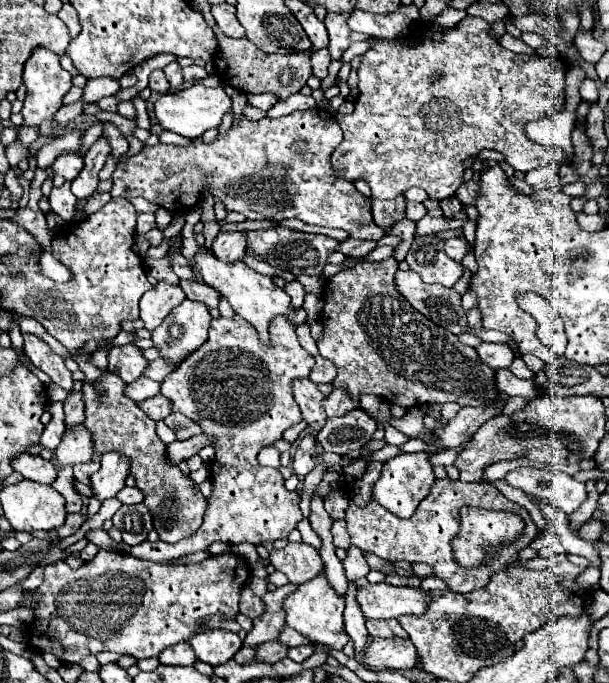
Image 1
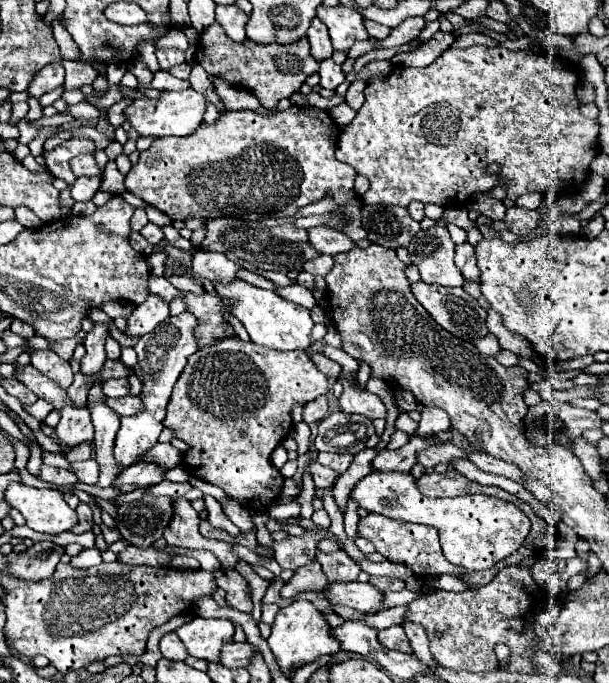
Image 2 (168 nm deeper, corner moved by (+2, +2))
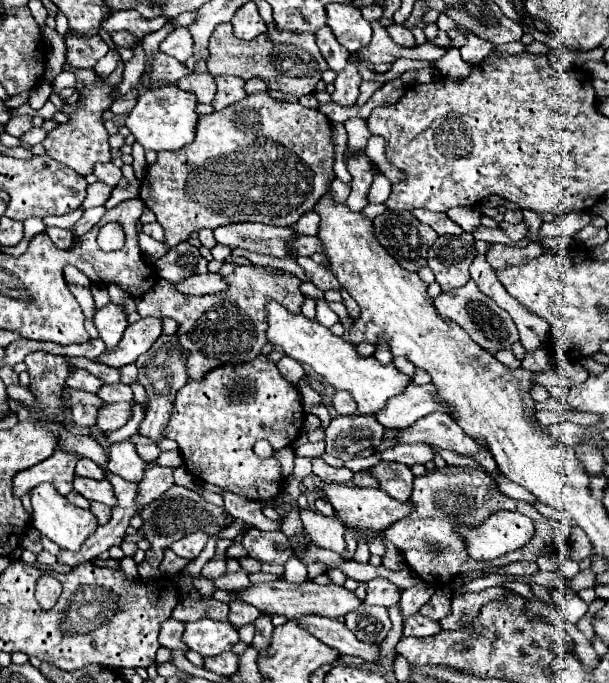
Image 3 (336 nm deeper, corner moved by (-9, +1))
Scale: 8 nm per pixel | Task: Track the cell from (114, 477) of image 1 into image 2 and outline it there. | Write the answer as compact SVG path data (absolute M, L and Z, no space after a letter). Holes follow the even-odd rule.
M185 311L177 317L165 319L165 323L161 323L161 327L155 327L149 335L141 337L135 343L133 349L137 353L137 365L133 367L133 373L143 383L143 389L141 389L143 409L131 417L121 417L121 429L117 433L117 441L115 441L115 459L123 467L133 465L145 451L149 451L157 443L157 437L163 429L165 409L167 409L173 385L179 379L179 375L187 363L187 357L197 351L197 339L193 333L195 325L197 325L197 319Z

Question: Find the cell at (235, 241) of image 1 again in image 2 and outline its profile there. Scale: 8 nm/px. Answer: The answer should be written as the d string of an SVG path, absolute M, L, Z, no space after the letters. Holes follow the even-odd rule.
M199 251L193 257L193 279L203 285L203 281L215 283L231 283L237 273L237 265L225 257L225 253Z

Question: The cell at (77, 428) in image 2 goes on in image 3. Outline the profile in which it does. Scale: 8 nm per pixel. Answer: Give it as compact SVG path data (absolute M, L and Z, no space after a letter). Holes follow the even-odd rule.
M120 402L120 404L110 404L98 410L96 418L96 428L100 432L112 432L122 428L130 418L130 402Z

